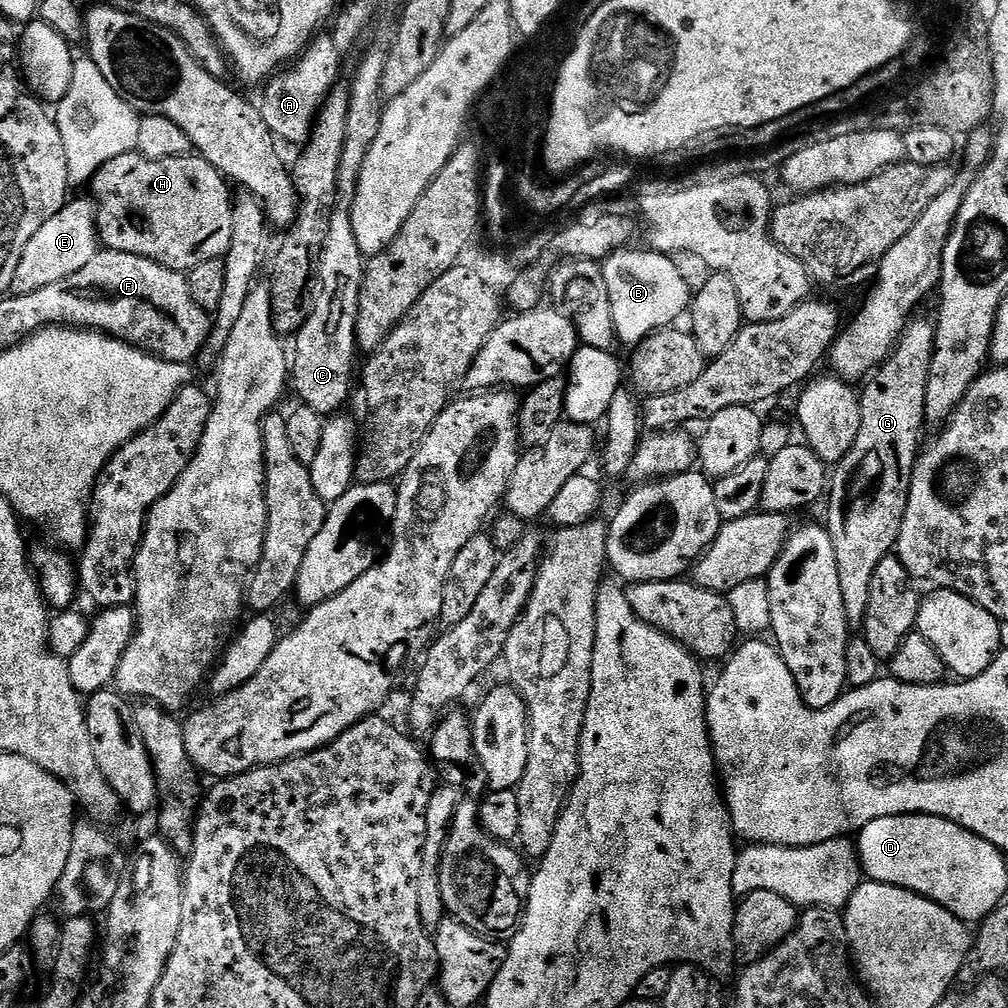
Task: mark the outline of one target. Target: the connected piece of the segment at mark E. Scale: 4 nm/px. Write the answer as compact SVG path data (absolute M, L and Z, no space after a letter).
M69 199L64 208L58 210L58 214L54 214L54 218L50 218L50 222L46 222L46 226L42 226L42 230L38 230L38 234L34 234L34 238L30 238L30 242L26 242L26 250L22 252L22 262L18 262L18 270L14 270L11 291L17 296L25 296L34 290L42 290L42 286L62 282L62 278L70 278L70 274L82 270L82 266L86 266L86 262L90 262L90 258L94 258L97 251L98 233L95 203L91 199Z

